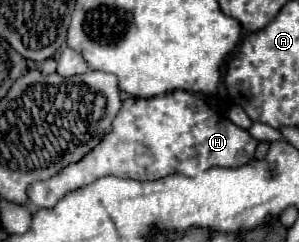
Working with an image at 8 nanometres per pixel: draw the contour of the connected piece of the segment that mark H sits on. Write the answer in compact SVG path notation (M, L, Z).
M175 90L155 98L127 98L119 116L113 120L113 130L93 152L67 166L61 174L31 184L27 194L37 208L53 208L69 192L85 188L103 176L131 178L139 182L153 182L171 174L197 176L199 172L217 166L239 168L253 158L255 148L257 140L249 130L219 116L197 94Z

